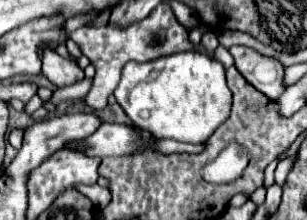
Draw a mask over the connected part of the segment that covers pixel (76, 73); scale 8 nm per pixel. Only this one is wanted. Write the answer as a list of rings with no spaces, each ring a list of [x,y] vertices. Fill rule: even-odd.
[[[44,50],[44,58],[42,58],[42,74],[56,84],[58,88],[62,86],[70,86],[78,80],[84,78],[84,72],[78,68],[76,62],[72,62],[70,58],[64,58],[60,54],[56,54],[54,50]]]

